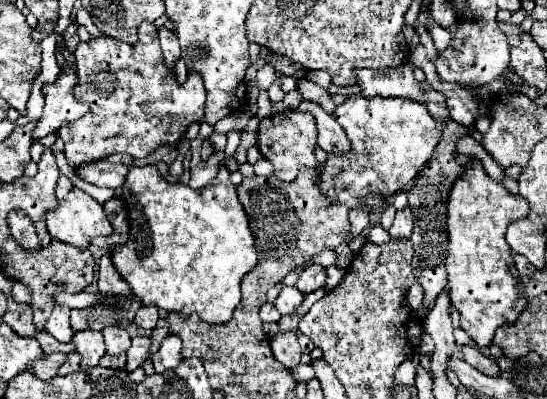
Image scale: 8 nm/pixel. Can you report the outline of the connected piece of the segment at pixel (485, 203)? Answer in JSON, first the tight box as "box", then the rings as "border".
{"box":[445,158,529,346],"border":[[[473,158],[469,164],[463,166],[463,174],[453,182],[449,196],[447,196],[447,236],[449,236],[449,252],[445,258],[447,264],[447,284],[449,284],[449,294],[451,294],[451,304],[459,310],[461,314],[461,328],[479,344],[479,346],[489,346],[493,340],[495,330],[503,322],[517,320],[517,314],[525,308],[525,296],[517,286],[517,276],[513,272],[513,258],[511,258],[511,248],[505,240],[505,230],[509,222],[519,220],[527,216],[529,204],[525,202],[523,196],[511,194],[503,182],[493,180],[485,168],[483,162]]]}

